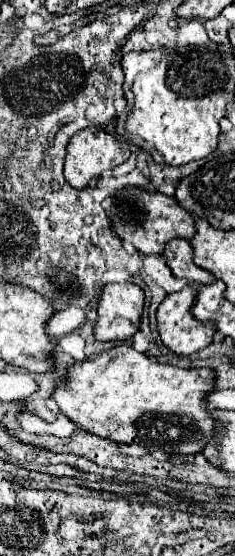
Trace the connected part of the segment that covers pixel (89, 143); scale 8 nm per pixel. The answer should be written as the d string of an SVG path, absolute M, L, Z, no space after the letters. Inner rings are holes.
M91 127L75 133L67 145L65 155L65 181L75 189L85 189L93 177L99 177L107 169L115 169L131 155L127 141L117 139L115 135L103 131L101 127Z

